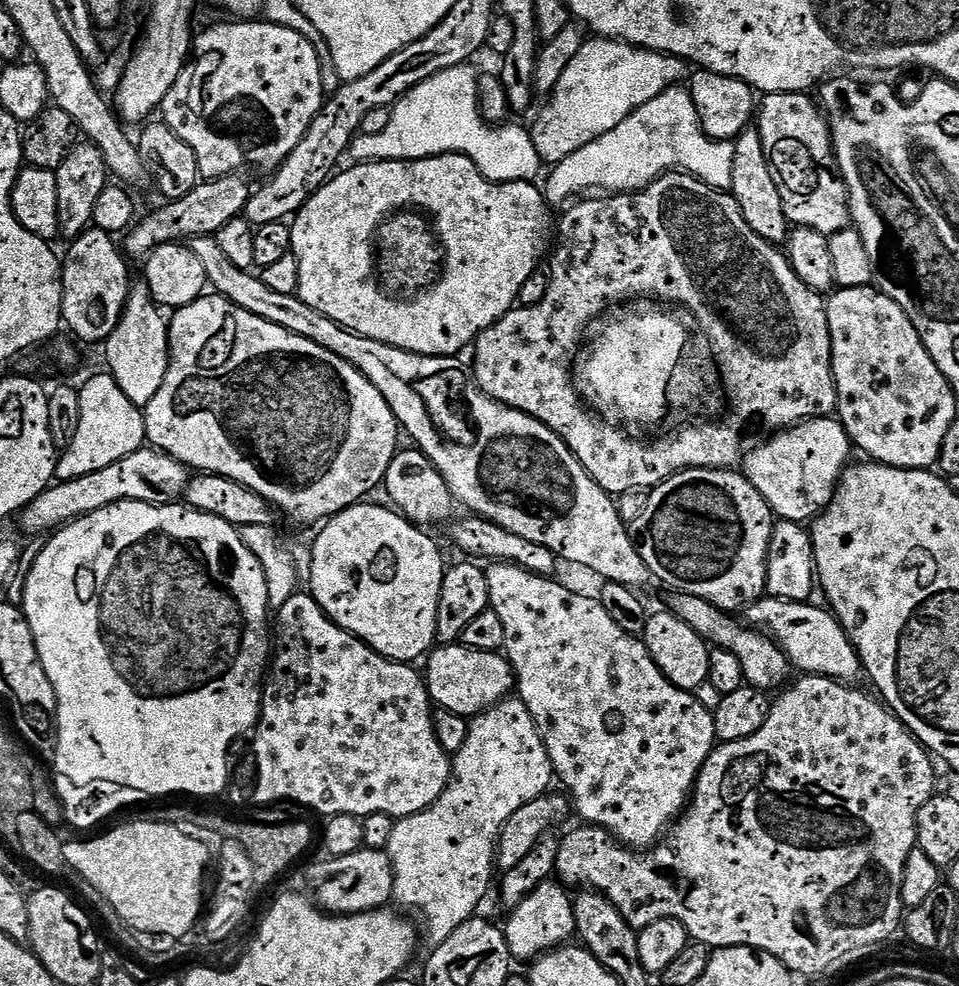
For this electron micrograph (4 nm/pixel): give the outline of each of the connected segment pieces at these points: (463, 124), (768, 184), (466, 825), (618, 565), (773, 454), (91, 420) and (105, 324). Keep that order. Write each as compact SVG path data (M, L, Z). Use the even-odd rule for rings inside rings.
M468 64L442 70L414 86L392 105L390 126L382 134L357 135L350 149L356 162L424 160L427 156L468 156L476 169L495 184L505 184L516 168L516 140L504 126L485 123L477 100L478 72Z
M759 127L745 128L734 141L734 174L730 195L738 202L742 218L746 218L754 234L777 246L787 241L790 225L786 218L786 210L782 206L782 194L774 182L772 168L768 165Z
M518 698L502 700L499 704L493 706L493 708L488 709L487 712L471 717L468 733L466 734L466 746L462 746L462 750L458 750L454 753L451 757L451 761L452 776L448 780L446 790L442 790L442 794L426 810L422 810L413 816L399 817L394 826L394 834L390 834L390 842L386 849L388 857L392 860L392 869L394 870L393 901L395 901L397 905L400 903L401 906L399 905L399 907L403 909L405 913L416 911L417 914L424 919L422 932L423 935L424 932L428 935L429 945L432 946L446 942L446 938L450 938L450 934L454 934L454 930L458 930L458 926L462 926L462 922L473 919L473 917L479 913L476 911L479 910L480 903L483 902L484 895L488 892L488 887L490 887L491 884L493 887L494 884L492 872L494 873L494 869L496 868L496 843L500 841L502 826L506 826L510 814L515 814L518 810L522 810L522 806L526 806L526 802L534 802L534 798L545 795L554 784L554 773L552 763L550 762L550 754L542 742L540 731L534 722L534 718L530 718L530 710L526 710L526 706Z
M215 236L191 237L190 247L192 253L198 258L198 262L202 262L202 270L206 270L206 278L208 279L211 291L215 293L215 295L225 296L230 302L234 302L242 310L246 310L258 318L266 318L266 322L274 322L274 326L282 326L302 338L310 338L310 342L318 342L318 346L326 346L326 350L330 350L330 354L338 354L338 358L350 362L350 366L354 366L363 376L370 378L370 382L374 382L378 394L382 394L382 398L386 398L386 402L394 414L397 425L399 425L403 431L404 428L408 431L408 436L412 439L409 441L411 441L415 447L419 448L422 454L426 454L426 458L435 466L438 470L438 474L442 474L442 478L446 478L446 482L450 486L453 497L455 497L459 503L461 500L461 502L468 507L467 511L469 513L478 515L484 520L489 520L498 526L502 526L506 530L510 530L510 534L518 534L518 538L526 538L526 542L534 542L538 546L546 546L561 561L569 560L572 564L581 564L582 567L589 568L594 575L601 576L601 581L612 581L614 583L624 584L626 587L633 590L641 590L640 588L646 587L648 583L653 583L653 574L646 566L646 562L642 562L629 525L620 516L617 501L609 496L607 492L604 492L602 486L598 486L594 482L594 478L590 478L590 474L586 474L582 462L578 462L578 458L574 458L574 454L568 449L566 442L562 442L562 438L558 438L558 434L554 434L554 430L542 426L542 422L530 418L526 413L517 410L517 408L511 408L505 404L499 404L496 400L491 400L491 398L477 386L473 373L469 371L469 369L468 372L464 369L464 364L460 361L460 358L456 356L423 356L422 354L414 354L413 352L407 352L401 348L395 348L389 344L374 342L374 338L366 338L362 334L351 332L350 329L343 328L338 322L326 318L326 314L318 314L318 310L314 310L314 306L306 306L306 302L302 302L299 295L274 294L274 290L270 290L270 286L266 286L266 282L262 282L259 275L234 266L234 264L230 262L230 258L226 258L226 254L222 251L222 246L218 246Z
M836 418L802 420L773 436L773 440L758 445L743 457L742 475L762 494L779 519L799 524L811 522L832 501L840 476L853 459L854 445Z
M98 374L88 379L79 387L79 405L82 406L77 436L73 445L63 449L57 457L54 478L58 482L72 481L85 474L92 474L111 466L126 454L134 454L145 447L146 426L141 405L130 402L126 394L118 386L118 382L110 374Z
M91 227L71 241L72 246L62 258L61 319L65 327L69 327L84 342L100 344L108 340L124 313L124 301L128 298L130 287L129 261L117 241L115 244L112 240L115 239L109 233Z

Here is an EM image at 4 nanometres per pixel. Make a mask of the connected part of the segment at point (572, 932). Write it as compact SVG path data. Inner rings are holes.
M559 879L543 880L519 906L507 913L508 921L503 921L504 937L513 961L531 962L537 956L551 952L569 943L576 936L576 923L572 909L573 897L569 889Z

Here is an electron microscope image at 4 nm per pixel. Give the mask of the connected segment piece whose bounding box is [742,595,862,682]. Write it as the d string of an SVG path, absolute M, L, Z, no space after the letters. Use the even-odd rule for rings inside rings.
M765 595L743 609L742 616L756 631L767 633L775 640L776 645L788 655L789 665L795 671L797 668L797 673L829 676L841 682L855 681L855 676L861 675L860 654L840 621L827 607L819 608L816 602L786 602Z

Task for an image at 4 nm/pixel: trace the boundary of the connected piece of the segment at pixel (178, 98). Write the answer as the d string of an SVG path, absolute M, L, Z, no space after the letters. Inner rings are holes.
M228 22L216 24L194 40L194 55L180 72L178 82L166 94L162 105L163 123L169 124L194 150L198 170L204 180L217 180L239 173L249 164L252 168L275 170L302 142L306 130L324 108L324 72L316 48L300 32L284 24Z

